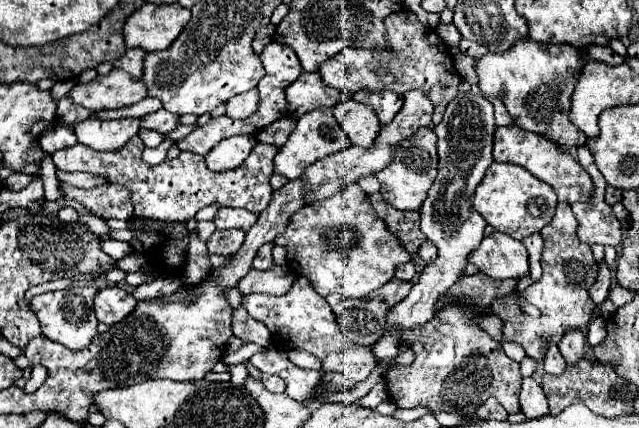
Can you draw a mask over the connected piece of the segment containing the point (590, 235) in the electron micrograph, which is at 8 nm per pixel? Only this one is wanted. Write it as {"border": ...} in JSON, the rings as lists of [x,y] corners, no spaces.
{"border":[[[579,146],[577,160],[589,172],[589,176],[593,178],[593,184],[595,184],[595,192],[591,194],[591,200],[575,202],[571,206],[573,214],[579,222],[577,236],[589,246],[601,244],[601,246],[619,248],[619,244],[623,244],[623,232],[621,232],[621,224],[617,222],[617,218],[611,212],[611,206],[603,198],[605,188],[607,188],[605,178],[597,170],[587,146]]]}

